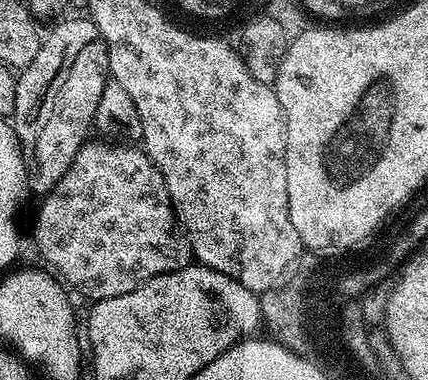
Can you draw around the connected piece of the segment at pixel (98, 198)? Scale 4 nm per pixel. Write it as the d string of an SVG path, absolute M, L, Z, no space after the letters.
M88 141L84 143L83 147L77 153L73 165L69 165L65 177L61 177L61 181L51 190L50 194L42 198L41 203L43 203L43 205L35 217L35 247L39 250L40 257L48 263L44 264L46 264L68 288L76 287L76 289L87 298L87 301L108 299L109 297L121 297L121 293L133 293L133 289L145 285L145 281L149 281L158 275L173 273L177 269L188 266L193 259L184 232L176 220L175 210L171 204L171 198L167 192L165 181L161 177L161 173L155 168L154 161L148 157L147 152L135 145L114 145L107 141L98 142L99 143Z

